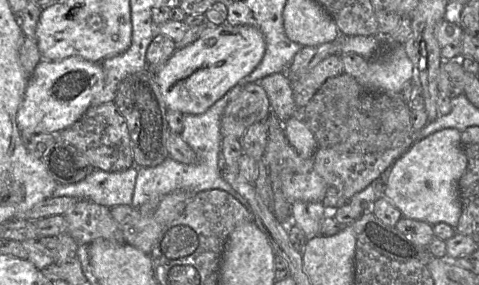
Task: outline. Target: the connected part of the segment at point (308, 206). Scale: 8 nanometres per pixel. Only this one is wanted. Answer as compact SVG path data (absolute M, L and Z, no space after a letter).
M295 201L291 204L290 224L300 228L308 240L320 235L320 224L327 213L321 202Z

